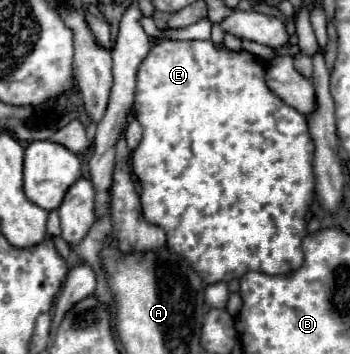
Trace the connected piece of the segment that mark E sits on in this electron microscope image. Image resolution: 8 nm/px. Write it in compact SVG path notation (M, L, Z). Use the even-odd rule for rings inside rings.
M157 39L145 61L141 61L133 105L137 111L135 117L143 127L141 143L133 151L133 173L141 183L141 205L143 205L145 221L149 221L151 225L161 225L161 229L167 235L169 251L185 257L191 269L199 273L205 285L213 285L219 281L229 283L231 279L241 279L241 273L247 273L249 269L265 275L285 275L301 267L303 261L301 241L307 235L305 215L315 197L315 173L313 173L315 143L309 135L307 117L297 113L293 107L287 107L275 93L269 93L269 87L265 85L265 67L257 61L253 53L229 51L225 45L217 47L211 39L207 41Z

